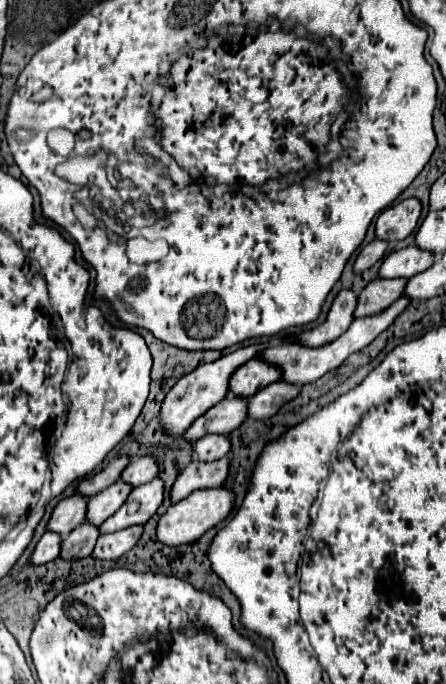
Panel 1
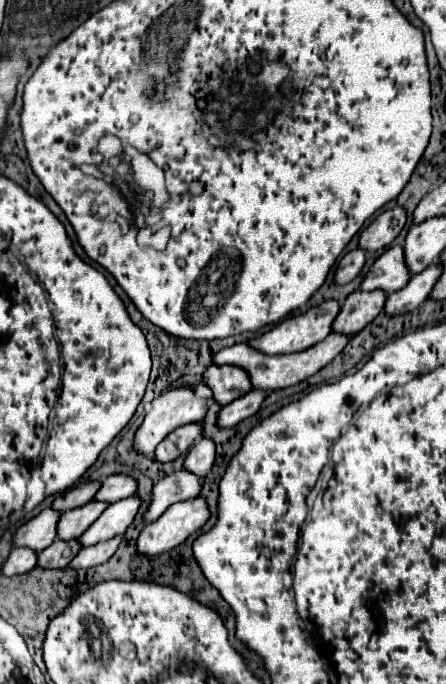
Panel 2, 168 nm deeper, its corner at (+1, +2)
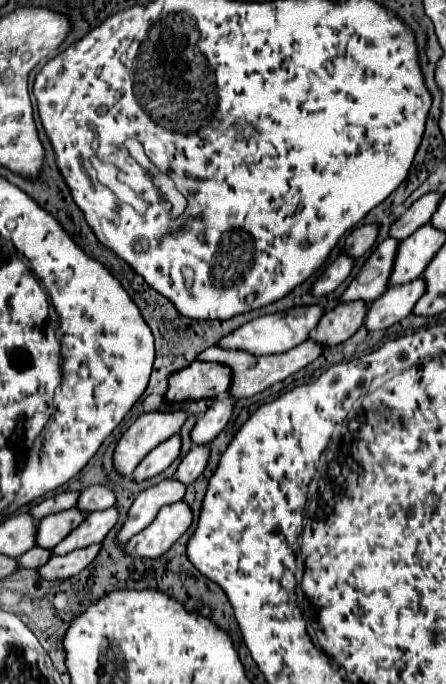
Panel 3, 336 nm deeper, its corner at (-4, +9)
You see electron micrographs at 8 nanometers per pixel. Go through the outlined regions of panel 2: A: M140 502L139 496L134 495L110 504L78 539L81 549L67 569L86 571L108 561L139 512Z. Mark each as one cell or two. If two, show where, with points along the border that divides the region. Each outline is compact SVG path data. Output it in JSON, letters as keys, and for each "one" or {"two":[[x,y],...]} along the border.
{"A":{"two":[[122,535],[120,534],[107,540],[81,547]]}}

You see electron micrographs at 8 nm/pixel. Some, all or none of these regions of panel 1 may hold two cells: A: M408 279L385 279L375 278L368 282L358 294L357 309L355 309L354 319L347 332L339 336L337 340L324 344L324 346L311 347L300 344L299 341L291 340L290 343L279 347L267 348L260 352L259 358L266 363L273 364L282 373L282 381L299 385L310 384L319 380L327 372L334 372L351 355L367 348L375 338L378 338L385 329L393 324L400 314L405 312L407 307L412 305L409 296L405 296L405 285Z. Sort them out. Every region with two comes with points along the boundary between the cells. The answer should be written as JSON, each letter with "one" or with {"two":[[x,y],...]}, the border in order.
{"A":{"two":[[404,295],[401,295],[378,313],[354,318]]}}

